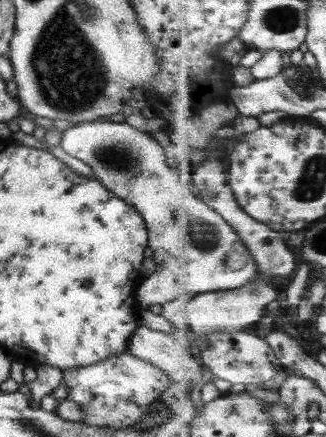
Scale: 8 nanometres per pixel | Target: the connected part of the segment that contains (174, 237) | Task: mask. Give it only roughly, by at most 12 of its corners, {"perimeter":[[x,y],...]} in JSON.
{"perimeter":[[121,118],[64,130],[69,156],[148,232],[139,309],[169,315],[259,280],[196,190],[193,148]]}

